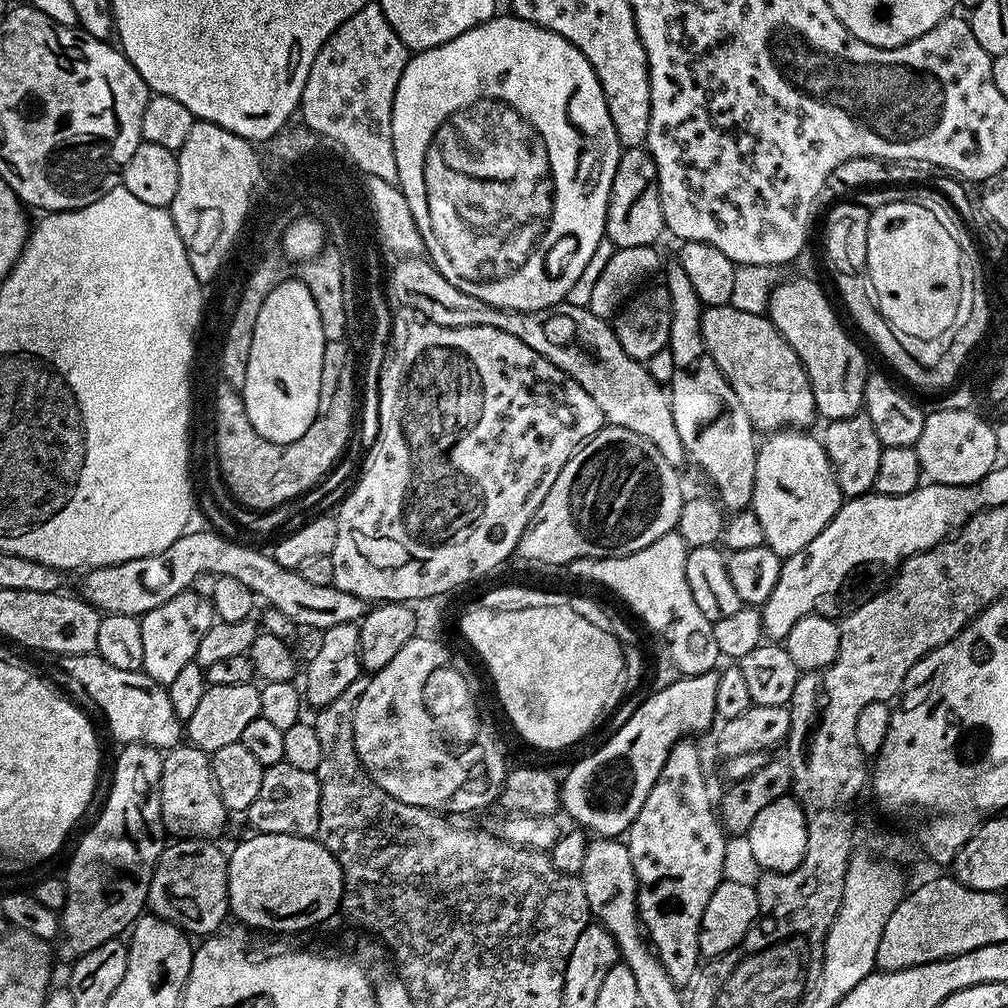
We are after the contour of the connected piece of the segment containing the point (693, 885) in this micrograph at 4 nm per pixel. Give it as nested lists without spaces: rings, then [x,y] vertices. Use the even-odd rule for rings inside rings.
[[[685,738],[673,746],[661,774],[649,792],[649,797],[646,798],[645,804],[638,811],[626,833],[626,843],[637,878],[639,923],[646,933],[646,940],[651,945],[652,951],[677,986],[684,986],[684,983],[687,985],[698,971],[698,965],[702,960],[700,954],[702,914],[706,910],[706,902],[710,902],[710,894],[714,894],[714,890],[726,876],[724,872],[726,833],[714,807],[714,796],[712,800],[711,794],[708,793],[708,784],[704,781],[704,768],[699,760],[700,752],[691,742],[693,742],[691,739]]]

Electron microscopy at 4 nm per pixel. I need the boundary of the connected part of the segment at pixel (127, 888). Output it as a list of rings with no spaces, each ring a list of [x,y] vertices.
[[[125,744],[119,750],[120,757],[117,758],[116,769],[112,772],[112,789],[108,792],[108,801],[105,802],[100,817],[93,822],[92,829],[81,838],[80,845],[68,864],[68,893],[62,909],[64,945],[60,948],[60,956],[68,960],[67,962],[79,960],[85,952],[102,946],[102,942],[123,937],[135,925],[145,911],[148,883],[151,882],[152,872],[166,847],[160,805],[164,756],[149,744]]]

